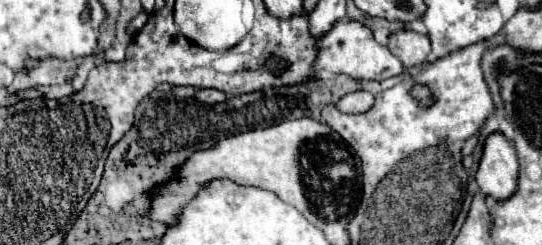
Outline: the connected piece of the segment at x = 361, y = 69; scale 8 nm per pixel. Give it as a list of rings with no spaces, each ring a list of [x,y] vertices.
[[[342,20],[318,42],[318,60],[314,60],[314,74],[324,70],[334,74],[342,72],[358,80],[384,80],[404,72],[404,66],[388,48],[382,48],[374,40],[370,28],[360,22]]]

